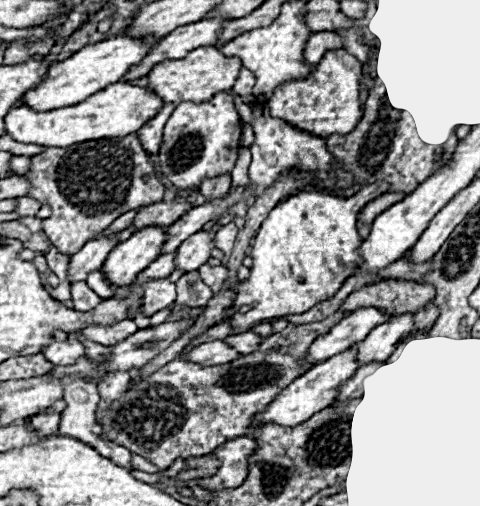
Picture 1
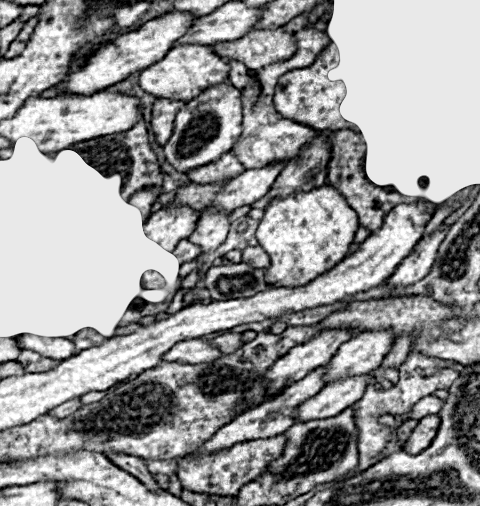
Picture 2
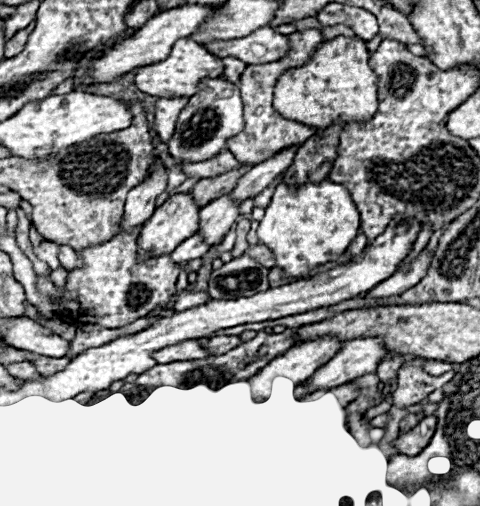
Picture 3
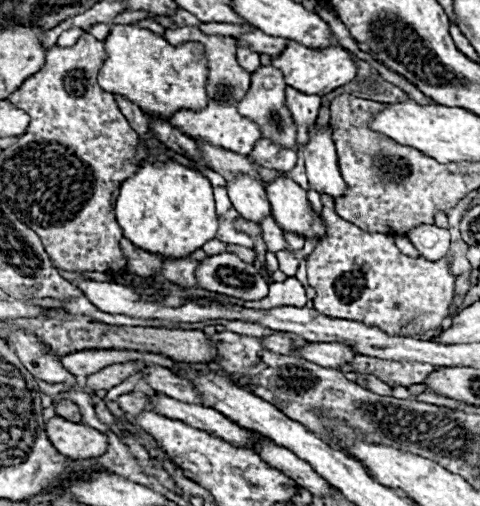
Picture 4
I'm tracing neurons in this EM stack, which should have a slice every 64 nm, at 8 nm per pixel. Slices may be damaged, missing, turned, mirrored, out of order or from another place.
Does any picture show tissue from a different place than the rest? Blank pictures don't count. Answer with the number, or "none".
none

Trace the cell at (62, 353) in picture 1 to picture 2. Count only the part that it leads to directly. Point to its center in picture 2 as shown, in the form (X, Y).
(46, 342)

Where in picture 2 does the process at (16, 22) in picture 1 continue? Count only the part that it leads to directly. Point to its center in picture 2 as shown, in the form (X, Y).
(0, 14)

